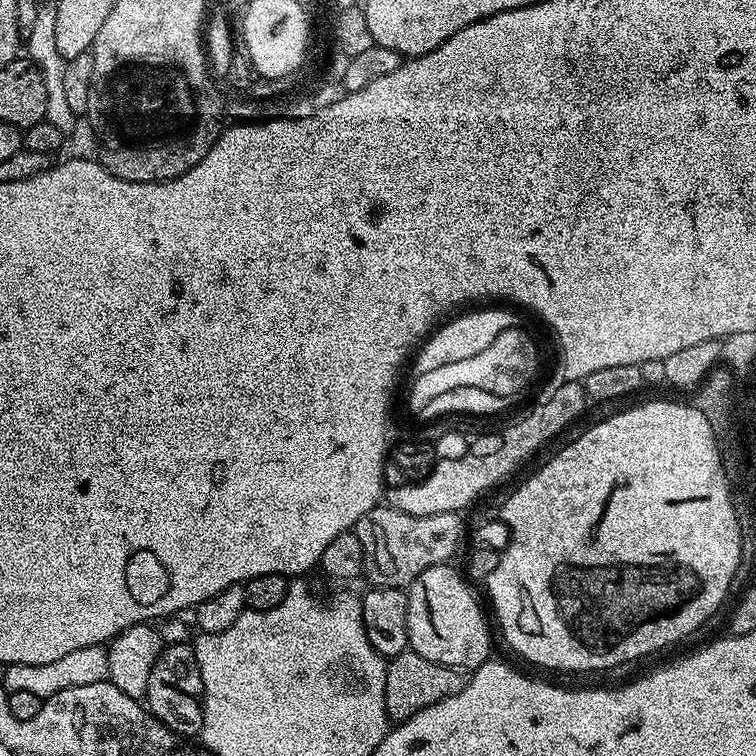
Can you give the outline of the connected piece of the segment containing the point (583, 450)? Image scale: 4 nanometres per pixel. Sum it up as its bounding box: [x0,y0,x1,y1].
[486,400,742,672]

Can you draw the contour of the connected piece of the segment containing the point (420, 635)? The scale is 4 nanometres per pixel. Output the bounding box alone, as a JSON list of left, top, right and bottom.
[408,563,492,670]

